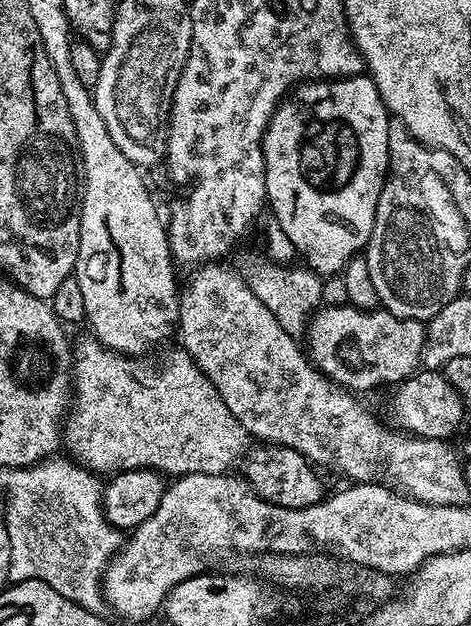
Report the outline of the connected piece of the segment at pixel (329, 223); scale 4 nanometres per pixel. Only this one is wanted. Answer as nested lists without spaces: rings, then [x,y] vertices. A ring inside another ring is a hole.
[[[339,79],[334,83],[323,83],[318,86],[319,93],[307,93],[303,97],[303,101],[291,101],[287,99],[280,104],[279,108],[275,111],[275,116],[271,118],[271,122],[267,125],[267,135],[263,139],[263,158],[265,159],[265,183],[267,184],[267,205],[270,208],[275,208],[274,224],[280,226],[288,239],[292,241],[292,247],[297,251],[298,256],[307,257],[305,261],[306,268],[311,269],[318,275],[335,275],[340,272],[342,266],[346,265],[348,260],[356,256],[357,251],[364,248],[367,240],[371,238],[371,223],[373,220],[373,211],[377,207],[377,199],[379,198],[379,187],[381,179],[387,176],[387,122],[389,114],[384,105],[380,102],[379,93],[373,88],[372,82],[367,79]]]

